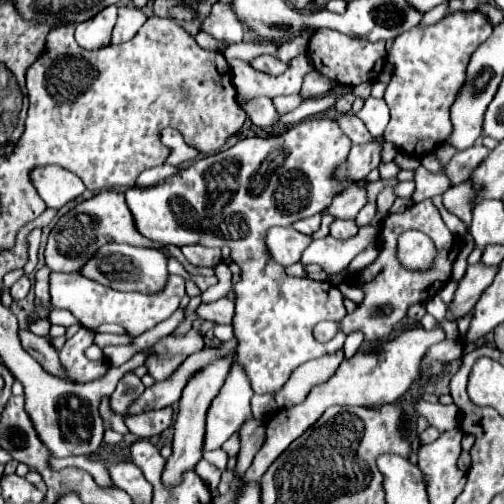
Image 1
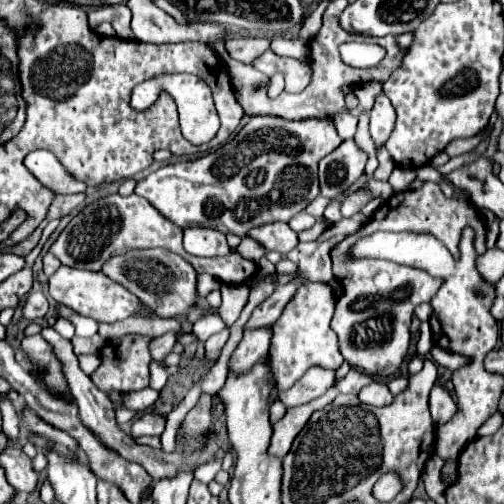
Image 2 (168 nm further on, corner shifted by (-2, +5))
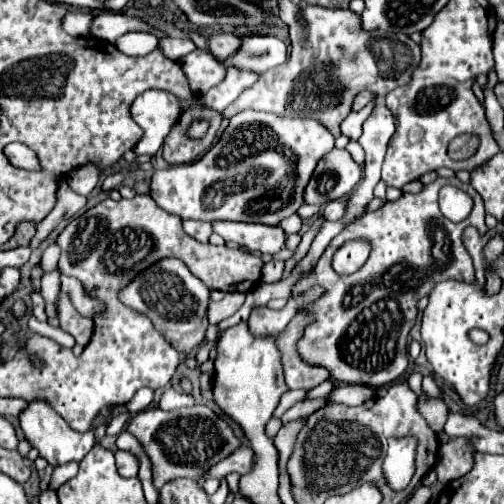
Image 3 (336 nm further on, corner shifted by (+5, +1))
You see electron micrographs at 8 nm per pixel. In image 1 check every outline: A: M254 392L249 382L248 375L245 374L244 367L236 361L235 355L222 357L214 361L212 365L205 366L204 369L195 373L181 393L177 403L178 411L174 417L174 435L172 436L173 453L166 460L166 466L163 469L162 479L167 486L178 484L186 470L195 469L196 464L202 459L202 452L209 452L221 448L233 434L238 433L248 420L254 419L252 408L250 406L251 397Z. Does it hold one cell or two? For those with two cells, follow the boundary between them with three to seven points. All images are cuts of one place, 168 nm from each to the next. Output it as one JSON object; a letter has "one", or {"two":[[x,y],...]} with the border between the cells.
{"A":{"two":[[235,361],[229,367],[219,392],[208,405],[202,451]]}}

